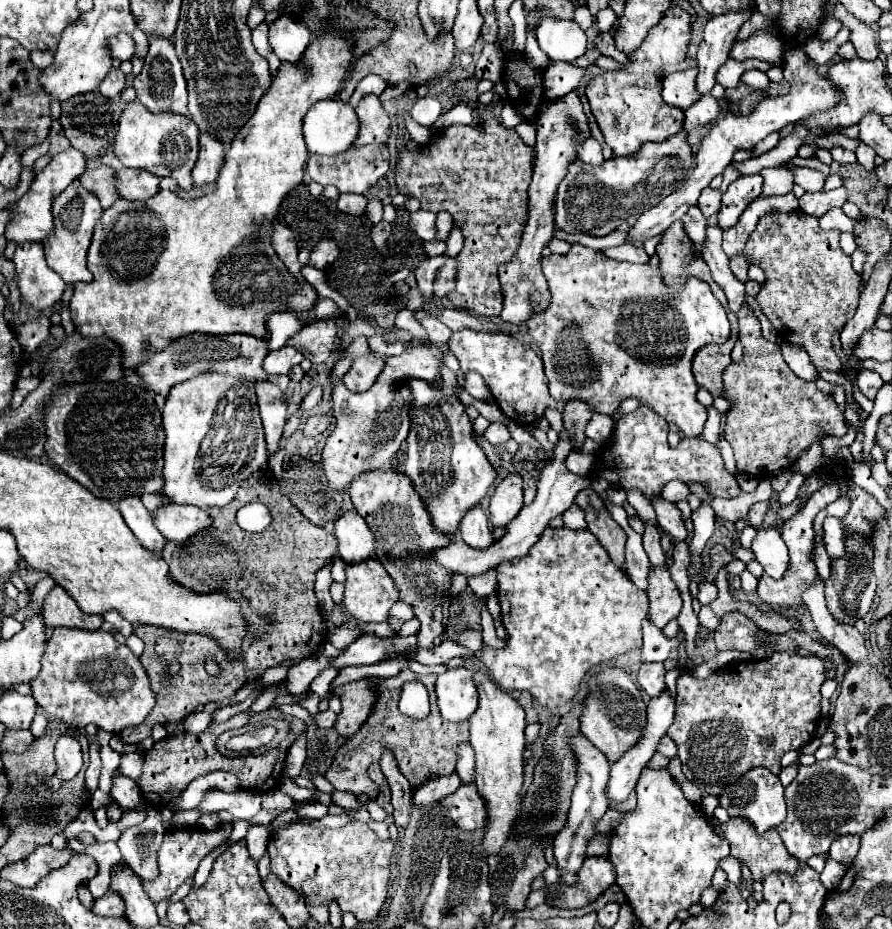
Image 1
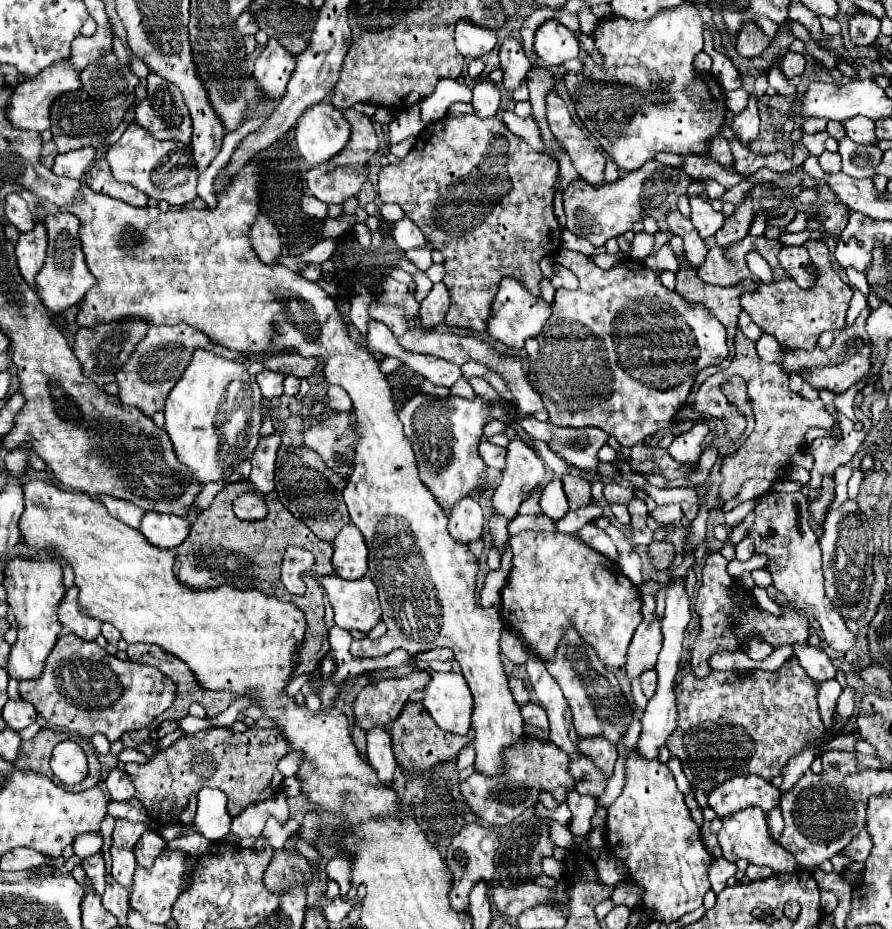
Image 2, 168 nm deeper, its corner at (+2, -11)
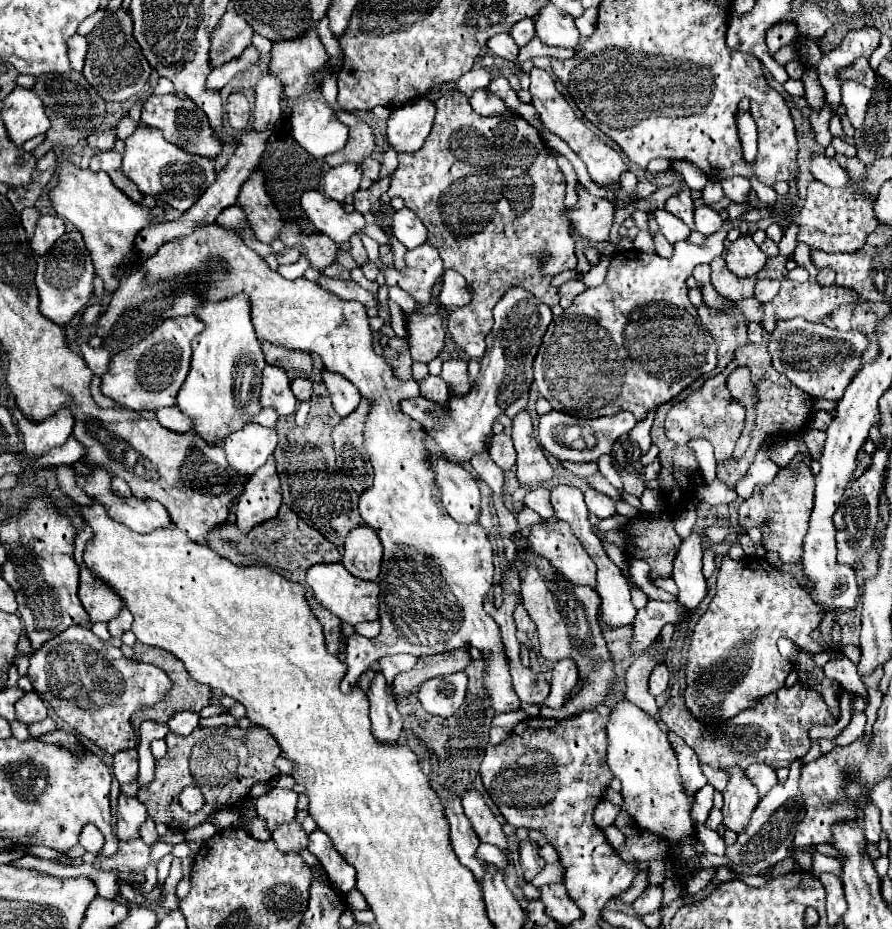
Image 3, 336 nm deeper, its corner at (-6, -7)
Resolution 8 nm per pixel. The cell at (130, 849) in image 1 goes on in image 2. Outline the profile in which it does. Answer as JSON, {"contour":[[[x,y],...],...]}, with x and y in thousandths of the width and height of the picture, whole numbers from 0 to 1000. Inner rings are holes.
{"contour":[[[165,893],[165,896],[156,902],[156,906],[151,909],[151,926],[154,926],[154,930],[167,936],[167,934],[172,932],[174,924],[178,921],[178,917],[180,917],[185,911],[187,911],[187,906],[185,906],[176,896]]]}

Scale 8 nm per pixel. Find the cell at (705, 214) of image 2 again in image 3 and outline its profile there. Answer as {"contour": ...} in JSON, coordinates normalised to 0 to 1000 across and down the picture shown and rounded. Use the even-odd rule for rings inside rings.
{"contour":[[[786,222],[779,226],[779,248],[786,250],[788,254],[802,252],[808,245],[808,241],[811,241],[808,233],[795,222]]]}

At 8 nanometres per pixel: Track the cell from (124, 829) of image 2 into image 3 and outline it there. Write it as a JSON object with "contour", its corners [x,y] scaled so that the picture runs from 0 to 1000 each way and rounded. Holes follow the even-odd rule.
{"contour":[[[133,855],[131,865],[131,902],[133,904],[149,904],[156,900],[156,889],[165,881],[165,872],[160,863],[151,857]]]}

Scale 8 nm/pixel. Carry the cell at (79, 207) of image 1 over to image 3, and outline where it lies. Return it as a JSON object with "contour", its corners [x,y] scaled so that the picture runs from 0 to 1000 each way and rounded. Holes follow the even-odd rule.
{"contour":[[[86,248],[75,250],[66,260],[59,263],[59,269],[41,278],[39,308],[44,312],[44,336],[66,351],[77,349],[98,329],[104,316],[104,299],[107,288],[91,252]]]}

